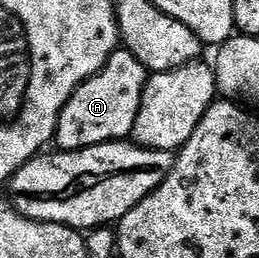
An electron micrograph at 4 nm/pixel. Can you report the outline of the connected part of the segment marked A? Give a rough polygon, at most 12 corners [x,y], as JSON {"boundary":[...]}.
{"boundary":[[118,50],[63,106],[55,144],[132,137],[147,70]]}

